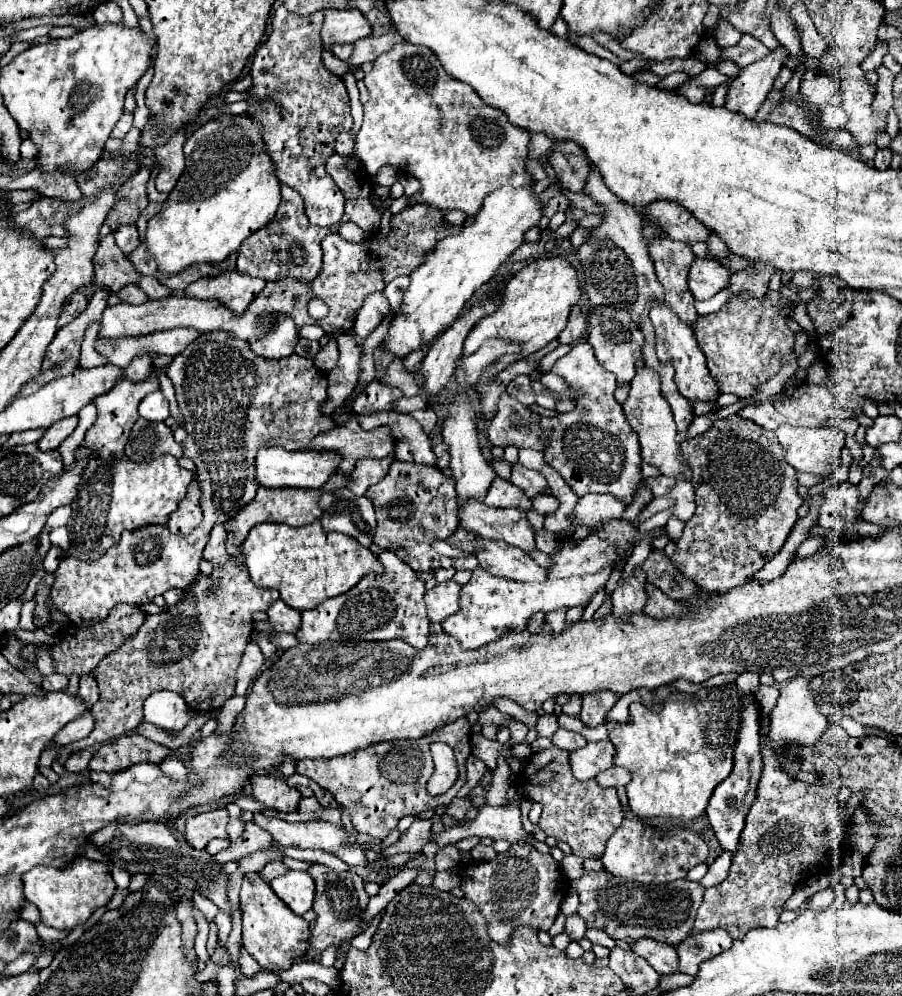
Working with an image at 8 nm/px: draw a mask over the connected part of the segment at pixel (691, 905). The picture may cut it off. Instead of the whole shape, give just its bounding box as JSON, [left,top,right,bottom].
[571,872,705,946]

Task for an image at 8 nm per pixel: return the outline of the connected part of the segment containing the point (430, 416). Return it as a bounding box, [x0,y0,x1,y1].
[411,408,437,432]

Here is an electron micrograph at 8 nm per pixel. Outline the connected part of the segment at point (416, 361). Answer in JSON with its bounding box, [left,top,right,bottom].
[403,350,425,372]

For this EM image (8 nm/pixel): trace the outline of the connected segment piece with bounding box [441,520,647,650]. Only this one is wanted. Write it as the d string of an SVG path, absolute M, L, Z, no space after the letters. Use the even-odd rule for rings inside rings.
M613 520L607 522L605 526L599 526L595 534L591 534L577 546L565 542L561 552L553 556L555 566L549 570L549 578L545 582L521 584L507 578L489 576L489 572L485 572L483 568L473 570L471 580L461 590L459 612L441 624L443 630L447 634L453 634L465 650L473 650L489 642L495 642L507 630L523 630L523 626L527 624L533 612L547 614L563 606L573 608L587 604L591 596L605 586L613 564L625 556L625 548L631 542L637 542L647 536L647 534L639 534L637 530L639 526L633 522Z

